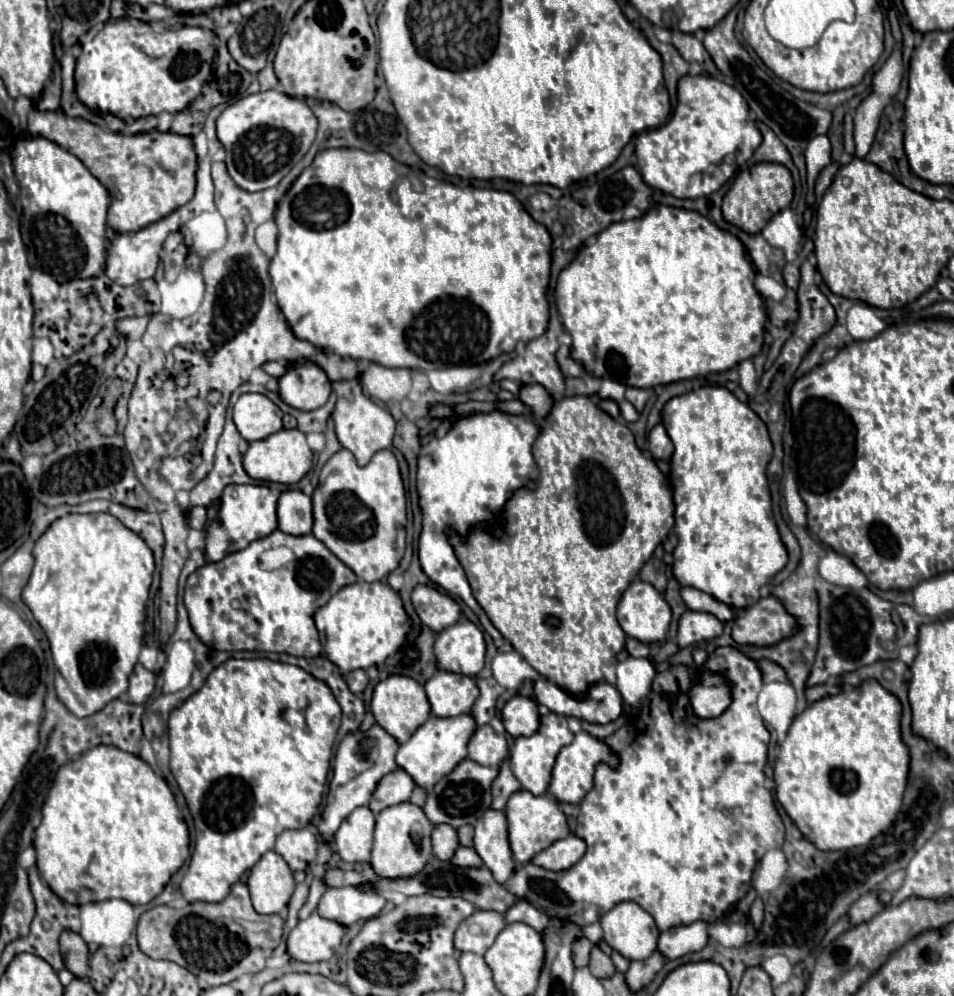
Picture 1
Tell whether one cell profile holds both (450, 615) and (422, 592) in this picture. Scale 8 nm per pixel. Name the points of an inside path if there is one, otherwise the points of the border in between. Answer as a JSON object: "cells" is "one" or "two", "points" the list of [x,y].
{"cells":"one","points":[[451,613],[434,595]]}

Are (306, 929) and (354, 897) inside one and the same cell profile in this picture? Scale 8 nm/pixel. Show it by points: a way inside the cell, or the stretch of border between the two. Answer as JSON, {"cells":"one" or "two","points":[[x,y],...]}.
{"cells":"two","points":[[316,911],[322,917],[328,918],[329,920],[336,920],[337,922],[339,922],[339,924],[344,924],[348,929]]}

